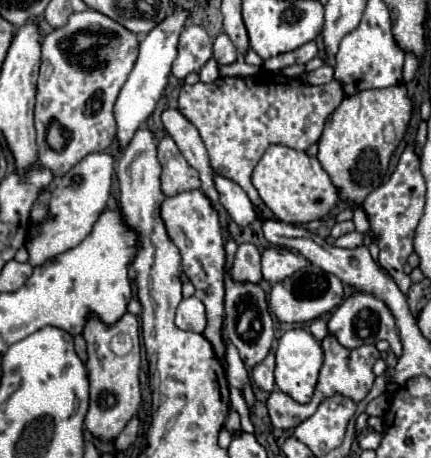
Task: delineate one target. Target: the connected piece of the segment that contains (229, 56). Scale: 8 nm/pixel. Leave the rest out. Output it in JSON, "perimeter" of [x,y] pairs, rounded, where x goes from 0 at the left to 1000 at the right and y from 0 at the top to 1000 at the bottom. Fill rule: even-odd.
{"perimeter":[[[506,74],[497,87],[497,131],[520,144],[520,140],[538,140],[548,135],[552,114],[543,105],[543,96],[534,92],[534,83],[524,74]]]}

